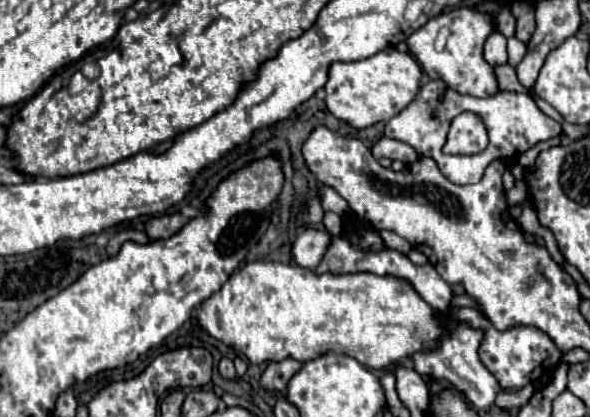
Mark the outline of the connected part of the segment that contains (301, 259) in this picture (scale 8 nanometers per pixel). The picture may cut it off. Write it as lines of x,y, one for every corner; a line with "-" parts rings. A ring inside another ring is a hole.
307,228
303,230
291,246
291,254
293,260
301,266
301,268
309,268
315,270
317,264
321,262
327,246
331,242
331,236
325,230
315,230
315,228

